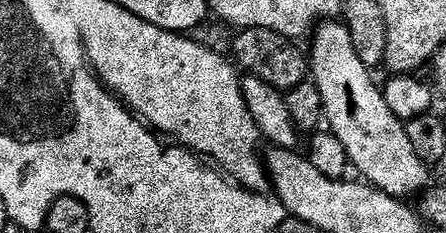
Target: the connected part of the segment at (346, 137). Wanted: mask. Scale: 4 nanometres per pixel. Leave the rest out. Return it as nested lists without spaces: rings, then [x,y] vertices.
[[[328,19],[316,26],[311,34],[312,53],[310,49],[310,77],[315,81],[317,87],[322,91],[322,99],[326,106],[326,121],[330,126],[330,132],[342,141],[342,146],[346,149],[351,168],[357,169],[361,173],[367,184],[375,186],[382,192],[386,192],[392,197],[410,199],[414,193],[421,194],[429,188],[428,173],[430,167],[422,159],[418,159],[418,151],[414,151],[414,146],[410,143],[405,122],[400,121],[386,107],[383,88],[374,78],[373,70],[358,59],[358,51],[354,51],[354,39],[350,39],[350,31],[344,26],[343,20]]]

